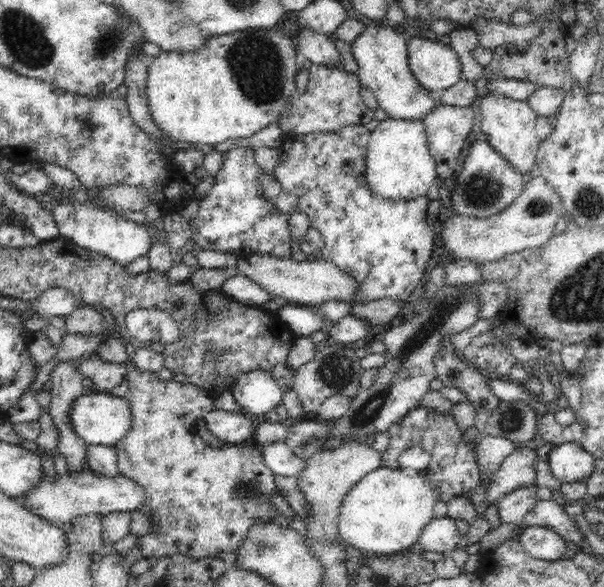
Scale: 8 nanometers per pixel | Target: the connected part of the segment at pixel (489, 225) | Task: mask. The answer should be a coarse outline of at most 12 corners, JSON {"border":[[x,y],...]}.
{"border":[[544,177],[488,218],[452,215],[441,239],[478,264],[546,244],[566,215]]}

